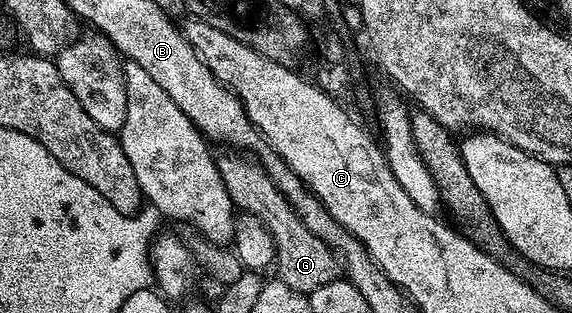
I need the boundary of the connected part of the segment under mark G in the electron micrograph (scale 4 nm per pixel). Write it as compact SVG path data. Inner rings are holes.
M241 150L225 151L229 152L216 157L223 184L227 186L229 197L241 212L255 214L273 233L273 241L277 247L275 269L277 268L276 275L280 280L296 292L308 294L319 290L319 286L327 286L327 282L338 279L342 275L343 265L337 253L327 242L323 242L323 238L307 230L289 199L269 177L264 164Z

